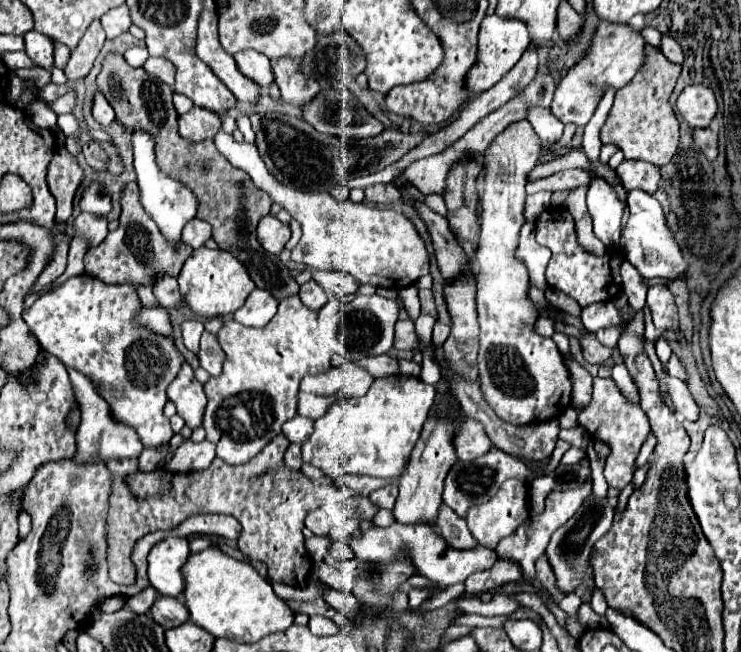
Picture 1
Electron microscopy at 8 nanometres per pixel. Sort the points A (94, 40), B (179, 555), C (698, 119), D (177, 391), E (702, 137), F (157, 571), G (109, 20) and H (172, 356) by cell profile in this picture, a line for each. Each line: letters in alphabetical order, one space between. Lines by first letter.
A
B F
C
D
E
G
H

